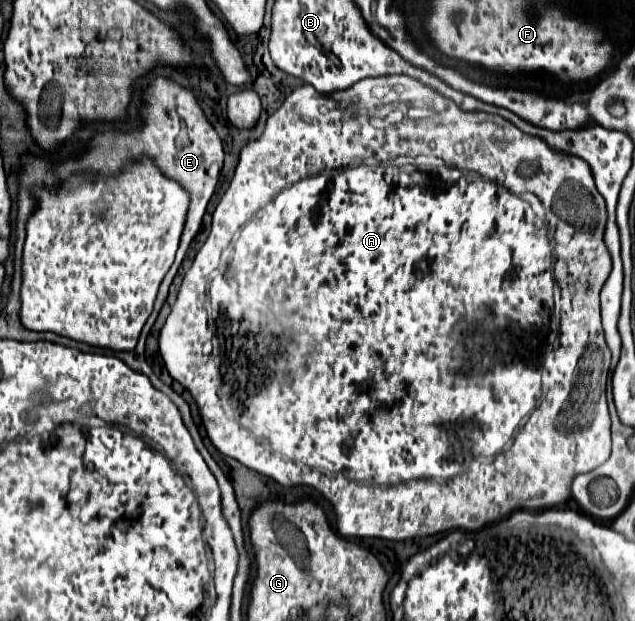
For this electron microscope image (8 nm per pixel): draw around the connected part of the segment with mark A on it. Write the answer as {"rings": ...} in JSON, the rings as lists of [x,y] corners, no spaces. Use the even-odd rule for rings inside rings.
{"rings":[[[407,76],[367,78],[357,82],[351,90],[343,90],[343,94],[329,96],[303,84],[295,88],[281,108],[269,116],[261,138],[249,142],[241,150],[229,190],[219,200],[213,214],[211,234],[185,274],[177,302],[159,334],[159,350],[169,376],[189,390],[197,402],[203,426],[213,446],[247,468],[277,480],[281,486],[313,486],[335,508],[337,530],[341,536],[409,540],[447,530],[475,532],[517,510],[541,510],[563,504],[571,496],[573,478],[601,466],[610,457],[611,418],[605,400],[605,382],[611,352],[603,338],[599,310],[599,292],[611,274],[611,256],[603,242],[605,220],[605,200],[595,190],[589,166],[581,162],[581,158],[547,150],[547,144],[541,138],[521,134],[519,128],[505,118],[483,112],[463,112],[455,102]],[[429,130],[435,130],[435,134],[429,136]],[[439,130],[449,134],[439,138]],[[521,162],[533,162],[537,166],[533,176],[523,178],[517,172]],[[525,192],[537,194],[545,208],[549,230],[555,232],[554,276],[559,288],[555,292],[554,308],[553,254],[547,228],[533,214],[531,206],[517,196]],[[560,290],[561,298],[557,295]],[[551,310],[560,313],[559,346],[552,354],[545,352]],[[214,336],[215,358],[219,358],[219,362],[212,359],[211,340]]]}

